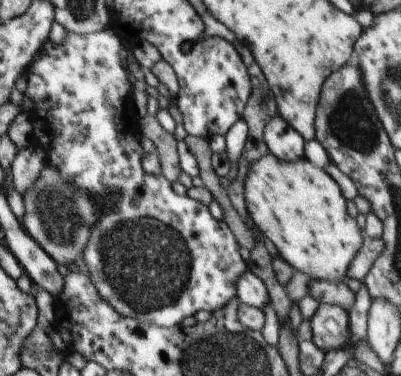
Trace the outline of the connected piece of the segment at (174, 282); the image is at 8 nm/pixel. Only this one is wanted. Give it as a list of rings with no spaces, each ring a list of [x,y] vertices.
[[[112,27],[90,34],[76,34],[73,32],[67,32],[66,34],[63,45],[60,47],[53,47],[53,43],[49,39],[44,42],[43,49],[41,49],[37,59],[31,63],[28,69],[28,86],[25,95],[35,103],[32,111],[32,126],[34,127],[32,135],[41,145],[47,143],[50,146],[50,149],[46,152],[46,164],[49,167],[57,167],[57,173],[61,173],[61,177],[65,181],[69,181],[71,185],[75,185],[83,193],[89,193],[89,197],[96,197],[97,201],[100,201],[103,215],[100,217],[100,222],[92,230],[92,238],[85,247],[84,256],[81,257],[85,273],[89,277],[93,277],[93,285],[100,291],[100,297],[107,301],[121,317],[131,317],[137,319],[137,321],[173,328],[180,326],[186,317],[195,317],[198,312],[207,311],[212,313],[217,309],[222,309],[231,297],[237,296],[235,281],[237,281],[237,277],[241,273],[245,273],[248,267],[239,254],[240,247],[235,235],[231,233],[229,225],[226,225],[223,220],[217,221],[211,216],[207,206],[194,201],[188,195],[175,194],[172,183],[165,179],[162,174],[152,175],[145,171],[144,167],[141,167],[141,153],[143,153],[141,143],[139,143],[141,119],[137,115],[132,100],[132,85],[129,82],[129,75],[123,66],[123,59],[121,59],[121,37],[117,35]]]

